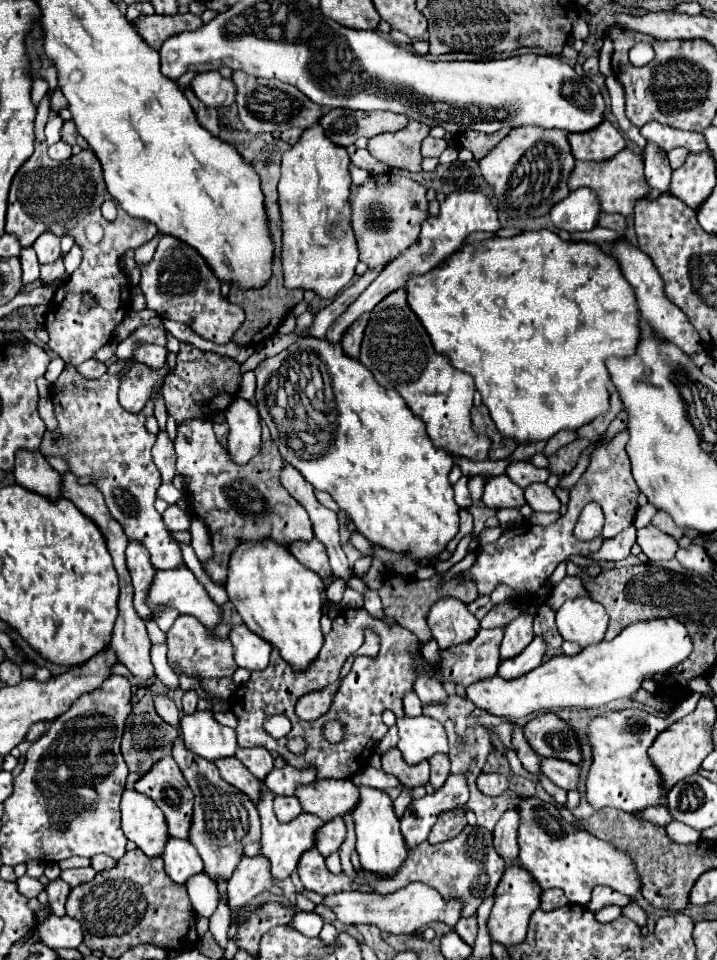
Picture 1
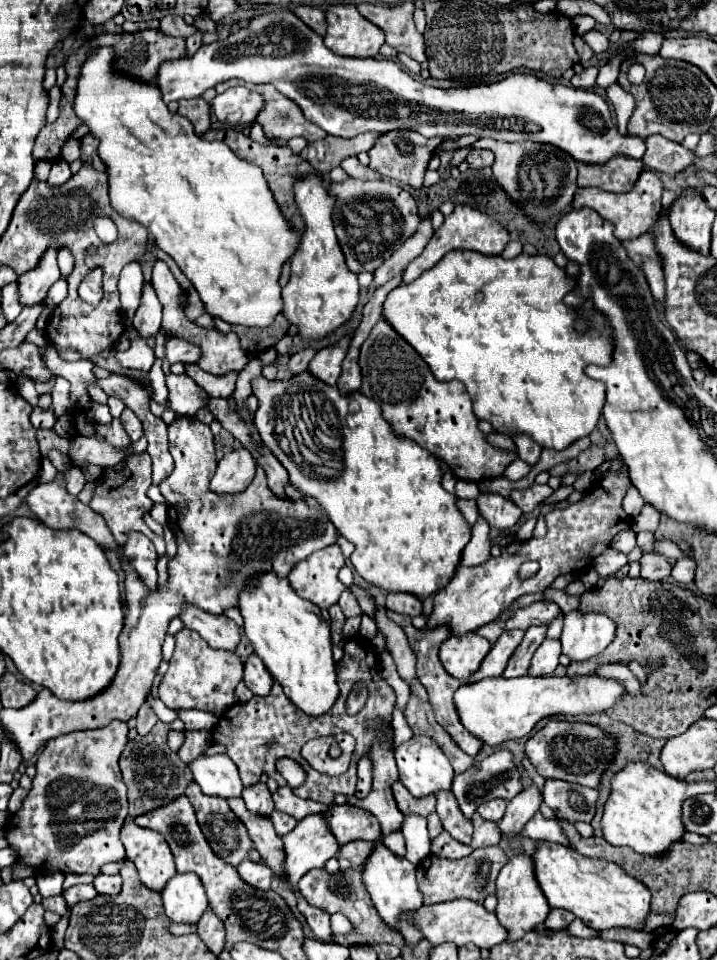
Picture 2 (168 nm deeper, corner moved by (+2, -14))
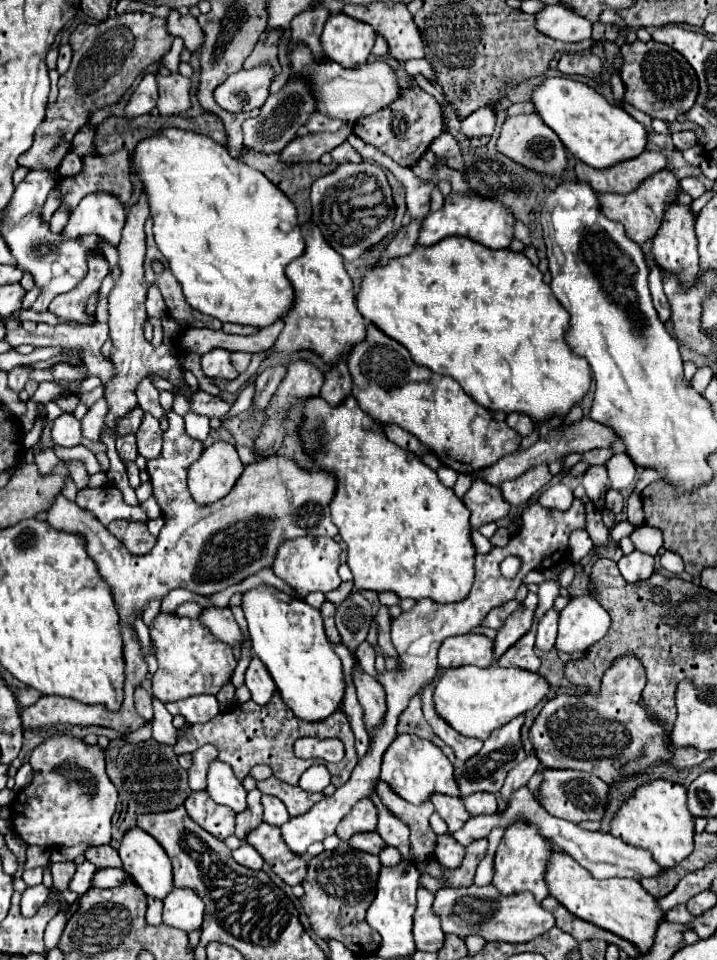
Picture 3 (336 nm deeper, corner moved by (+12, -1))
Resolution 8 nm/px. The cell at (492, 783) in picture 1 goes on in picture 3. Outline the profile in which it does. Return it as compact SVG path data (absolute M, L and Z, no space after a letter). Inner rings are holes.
M473 793L463 799L465 809L475 815L489 815L497 811L497 797L493 793Z

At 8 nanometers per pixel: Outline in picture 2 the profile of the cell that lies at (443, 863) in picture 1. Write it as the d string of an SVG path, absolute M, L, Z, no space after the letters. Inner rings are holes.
M487 846L487 848L477 848L473 850L471 856L461 858L461 860L447 860L447 858L437 858L437 856L427 856L419 866L417 866L417 878L419 878L419 890L425 896L427 904L435 902L447 902L455 898L469 898L475 902L483 902L485 896L495 892L495 880L499 870L507 864L507 854L499 846Z

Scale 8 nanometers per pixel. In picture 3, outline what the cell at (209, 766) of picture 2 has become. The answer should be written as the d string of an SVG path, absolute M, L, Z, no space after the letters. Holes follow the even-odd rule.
M215 759L207 767L207 793L215 803L231 807L235 813L245 809L245 795L241 781L233 775L233 769L225 765L225 761Z

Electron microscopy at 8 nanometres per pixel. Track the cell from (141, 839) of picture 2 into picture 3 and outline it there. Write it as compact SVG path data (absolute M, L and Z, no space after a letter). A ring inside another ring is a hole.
M131 827L125 831L119 857L123 861L125 871L135 879L135 883L149 897L163 899L173 887L171 861L167 853L139 827Z

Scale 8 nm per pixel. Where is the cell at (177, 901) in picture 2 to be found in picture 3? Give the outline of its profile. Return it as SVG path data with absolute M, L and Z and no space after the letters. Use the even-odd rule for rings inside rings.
M171 889L163 901L163 923L191 933L201 927L203 901L191 889Z

